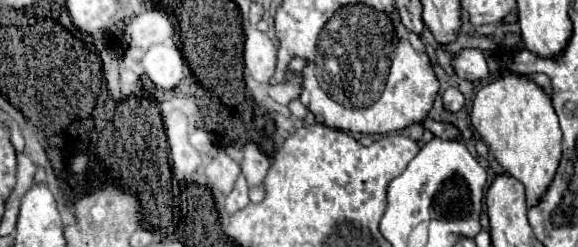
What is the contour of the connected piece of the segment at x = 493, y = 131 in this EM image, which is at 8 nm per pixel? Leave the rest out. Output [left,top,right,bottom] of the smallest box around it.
[471,73,561,207]

